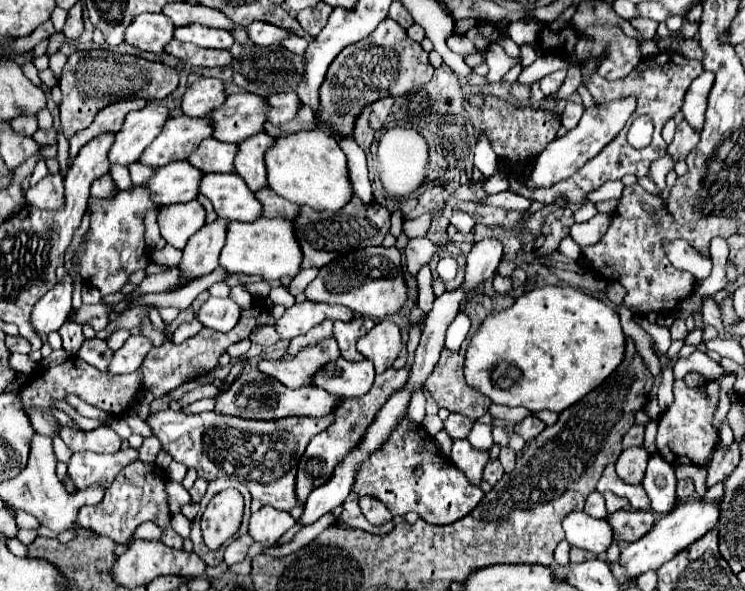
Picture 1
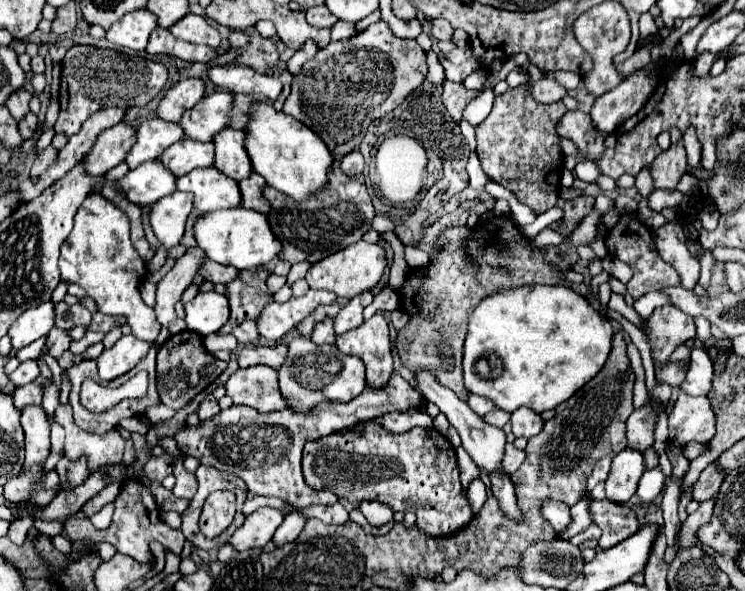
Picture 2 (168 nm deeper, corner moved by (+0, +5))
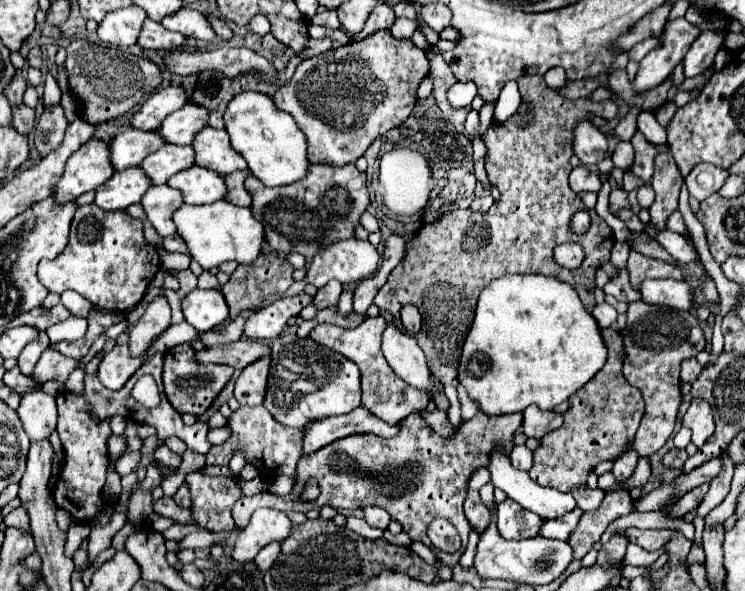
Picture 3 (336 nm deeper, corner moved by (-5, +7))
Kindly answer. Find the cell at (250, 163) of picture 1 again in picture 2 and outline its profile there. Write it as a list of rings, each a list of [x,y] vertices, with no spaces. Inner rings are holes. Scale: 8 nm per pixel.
[[[231,128],[221,130],[211,140],[215,146],[213,168],[217,168],[219,172],[225,172],[225,174],[233,174],[229,178],[233,178],[237,182],[247,178],[247,174],[253,172],[251,160],[243,148],[243,140],[245,140],[245,132],[231,130]]]

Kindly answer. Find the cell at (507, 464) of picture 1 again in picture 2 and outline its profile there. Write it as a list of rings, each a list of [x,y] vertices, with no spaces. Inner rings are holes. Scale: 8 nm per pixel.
[[[513,444],[505,446],[505,458],[503,458],[501,464],[507,470],[507,474],[513,474],[515,470],[519,470],[519,466],[523,464],[523,460],[525,460],[525,452],[523,450],[515,448]]]

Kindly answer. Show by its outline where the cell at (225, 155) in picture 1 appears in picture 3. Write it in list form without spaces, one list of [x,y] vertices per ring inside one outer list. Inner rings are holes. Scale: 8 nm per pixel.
[[[164,144],[164,148],[144,158],[144,164],[140,164],[140,168],[148,172],[154,184],[166,184],[174,174],[188,170],[194,164],[196,164],[196,152],[192,146]]]

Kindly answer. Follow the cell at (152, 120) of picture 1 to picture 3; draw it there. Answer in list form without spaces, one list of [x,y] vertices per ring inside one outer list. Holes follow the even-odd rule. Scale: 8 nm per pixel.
[[[92,138],[68,158],[64,176],[56,184],[52,196],[60,204],[76,200],[80,194],[104,184],[112,174],[114,168],[110,162],[110,142]]]

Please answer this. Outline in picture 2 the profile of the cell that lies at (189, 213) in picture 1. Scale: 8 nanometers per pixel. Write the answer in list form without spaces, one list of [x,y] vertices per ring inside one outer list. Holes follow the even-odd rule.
[[[179,190],[151,204],[151,212],[149,212],[151,226],[153,226],[155,236],[161,242],[157,254],[151,260],[155,270],[159,270],[165,264],[169,250],[179,244],[185,232],[185,220],[191,210],[193,210],[193,194],[179,192]]]

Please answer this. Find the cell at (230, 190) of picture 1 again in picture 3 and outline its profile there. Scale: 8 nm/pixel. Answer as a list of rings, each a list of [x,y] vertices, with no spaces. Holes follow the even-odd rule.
[[[192,166],[172,176],[168,186],[180,190],[186,204],[214,204],[216,200],[224,200],[228,194],[224,178],[200,166]]]

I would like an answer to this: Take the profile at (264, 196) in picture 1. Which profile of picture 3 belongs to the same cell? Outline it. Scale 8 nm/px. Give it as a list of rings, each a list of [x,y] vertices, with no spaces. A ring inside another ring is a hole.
[[[242,170],[242,172],[232,172],[232,176],[224,178],[228,184],[228,196],[226,196],[228,202],[232,202],[236,206],[250,206],[252,204],[252,196],[244,188],[244,180],[248,176],[250,176],[250,170]]]

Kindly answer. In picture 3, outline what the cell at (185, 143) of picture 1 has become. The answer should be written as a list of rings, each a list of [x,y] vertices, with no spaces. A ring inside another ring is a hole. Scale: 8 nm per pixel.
[[[126,128],[110,144],[112,148],[112,166],[124,170],[130,166],[140,166],[146,156],[162,148],[166,142],[156,132]]]

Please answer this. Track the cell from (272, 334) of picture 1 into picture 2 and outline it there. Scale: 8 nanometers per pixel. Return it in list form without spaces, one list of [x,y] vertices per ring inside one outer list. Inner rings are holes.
[[[245,320],[243,324],[239,324],[233,332],[231,332],[239,344],[255,344],[257,338],[259,338],[259,332],[257,332],[257,324],[253,320]]]

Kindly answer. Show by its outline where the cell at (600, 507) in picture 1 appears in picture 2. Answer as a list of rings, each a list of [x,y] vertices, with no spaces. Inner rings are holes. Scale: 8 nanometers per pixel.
[[[585,498],[585,500],[579,500],[575,506],[571,506],[571,526],[567,526],[567,530],[563,530],[563,534],[557,532],[559,538],[563,540],[569,540],[571,536],[587,530],[591,526],[591,514],[589,514],[589,500],[591,498]]]

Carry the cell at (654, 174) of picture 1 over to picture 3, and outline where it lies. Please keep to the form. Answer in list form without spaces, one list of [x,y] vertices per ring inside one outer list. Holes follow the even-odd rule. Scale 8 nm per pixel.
[[[640,186],[640,188],[638,188],[638,202],[640,202],[640,206],[642,206],[642,208],[650,208],[652,200],[654,200],[654,190],[652,190],[652,186]]]

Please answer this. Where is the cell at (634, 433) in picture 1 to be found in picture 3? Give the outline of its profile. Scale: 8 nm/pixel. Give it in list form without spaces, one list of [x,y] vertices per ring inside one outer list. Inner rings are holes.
[[[632,302],[628,308],[628,326],[624,336],[624,376],[636,386],[646,402],[646,412],[642,416],[640,428],[632,442],[632,450],[640,456],[650,456],[658,452],[670,438],[676,422],[678,408],[682,404],[680,392],[680,362],[696,356],[704,350],[704,332],[700,322],[692,312],[680,312],[668,306],[652,306],[646,302]]]

